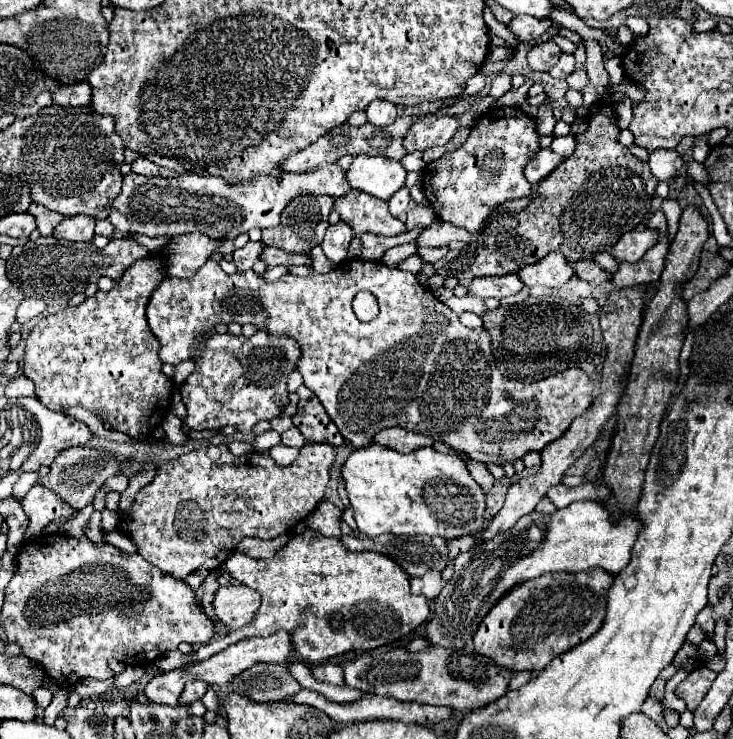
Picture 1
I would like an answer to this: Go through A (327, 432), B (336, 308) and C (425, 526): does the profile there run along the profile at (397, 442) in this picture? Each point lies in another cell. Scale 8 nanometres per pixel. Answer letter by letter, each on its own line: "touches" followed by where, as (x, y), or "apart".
A: apart
B: touches (405, 429)
C: touches (397, 450)

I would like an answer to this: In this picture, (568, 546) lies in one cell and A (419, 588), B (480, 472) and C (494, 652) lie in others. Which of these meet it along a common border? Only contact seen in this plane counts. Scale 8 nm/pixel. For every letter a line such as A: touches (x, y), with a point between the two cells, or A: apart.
A: touches (438, 593)
B: apart
C: touches (537, 578)

